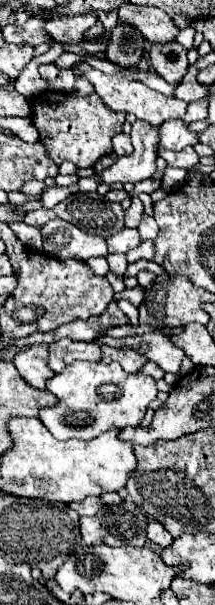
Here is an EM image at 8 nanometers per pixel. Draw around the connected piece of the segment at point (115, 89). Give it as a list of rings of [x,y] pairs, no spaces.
[[[77,63],[73,65],[75,71],[79,71],[85,79],[89,79],[89,83],[95,87],[95,93],[101,97],[101,101],[111,109],[111,111],[121,111],[121,113],[133,113],[137,119],[149,121],[153,127],[159,127],[161,123],[165,123],[167,119],[179,119],[181,115],[185,115],[187,111],[187,103],[175,97],[167,97],[159,91],[149,89],[145,83],[141,81],[129,81],[129,79],[117,79],[117,77],[109,77],[103,75],[101,71],[93,69],[87,63]]]

